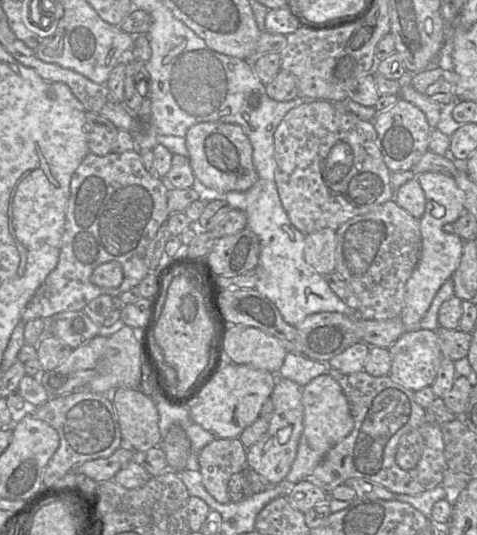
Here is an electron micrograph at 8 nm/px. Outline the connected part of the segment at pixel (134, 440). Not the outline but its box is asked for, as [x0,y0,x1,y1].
[110,388,160,451]

